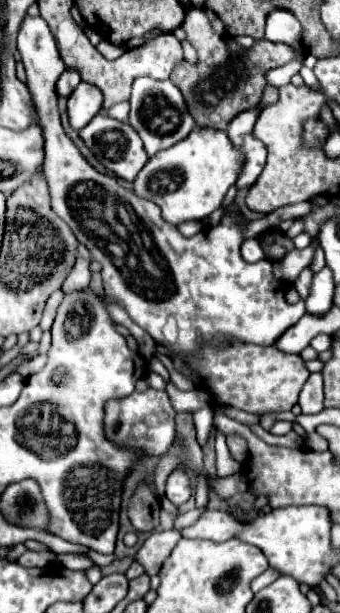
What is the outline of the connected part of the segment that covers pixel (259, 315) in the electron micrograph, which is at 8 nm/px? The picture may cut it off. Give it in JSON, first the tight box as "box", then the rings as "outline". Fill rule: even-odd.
{"box":[18,16,305,386],"outline":[[[40,16],[24,20],[18,34],[18,50],[28,76],[26,86],[46,140],[44,176],[50,188],[52,210],[70,226],[78,242],[86,244],[92,258],[102,264],[106,296],[122,304],[128,316],[156,342],[178,354],[174,366],[182,374],[200,386],[198,374],[190,370],[182,356],[198,350],[208,340],[240,340],[270,346],[304,316],[305,301],[288,304],[284,300],[284,284],[274,278],[272,262],[248,264],[242,260],[240,244],[244,238],[238,216],[224,216],[218,226],[184,238],[174,224],[162,218],[154,202],[136,196],[134,190],[120,186],[116,176],[102,174],[88,164],[60,124],[56,82],[66,64],[56,52],[56,40]],[[112,200],[128,204],[138,216],[138,246],[132,246],[130,230],[120,232],[104,218],[104,204]]]}

